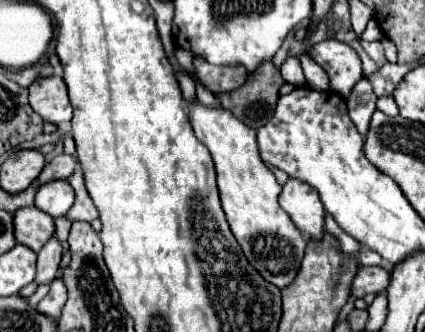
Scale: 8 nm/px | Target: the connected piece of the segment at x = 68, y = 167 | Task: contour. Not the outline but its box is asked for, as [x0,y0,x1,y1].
[33,154,77,188]

